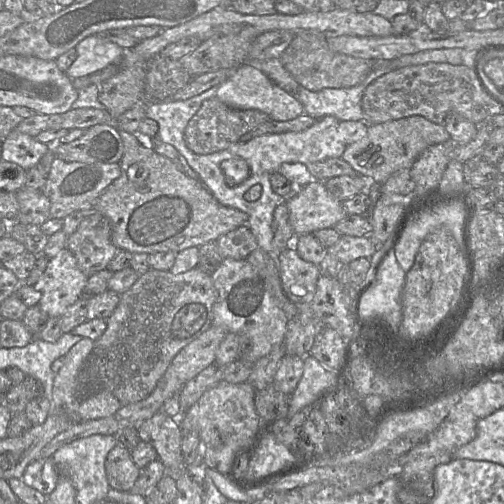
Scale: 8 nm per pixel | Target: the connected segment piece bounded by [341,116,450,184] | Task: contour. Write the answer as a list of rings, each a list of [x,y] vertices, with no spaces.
[[[410,116],[380,124],[367,125],[366,134],[357,142],[346,145],[341,158],[357,174],[370,182],[383,184],[395,172],[411,168],[415,160],[430,146],[450,140],[443,125],[422,116]]]

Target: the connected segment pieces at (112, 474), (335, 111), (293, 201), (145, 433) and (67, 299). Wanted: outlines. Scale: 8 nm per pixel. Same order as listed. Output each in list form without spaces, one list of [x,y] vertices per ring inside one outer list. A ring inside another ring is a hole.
[[[118,443],[107,455],[105,470],[110,488],[121,492],[132,491],[141,471],[130,451]]]
[[[374,62],[373,70],[356,86],[325,88],[321,91],[299,88],[294,96],[302,104],[304,113],[316,120],[333,116],[338,121],[358,121],[363,119],[361,99],[365,89],[376,79],[393,70],[391,62]]]
[[[312,179],[287,198],[287,207],[289,210],[289,220],[296,236],[302,234],[314,233],[320,229],[334,227],[341,221],[346,213],[342,202],[335,199],[327,190],[325,183]]]
[[[159,411],[137,426],[142,441],[151,444],[165,467],[165,474],[175,481],[184,471],[182,432],[179,421],[166,411]]]
[[[65,247],[49,259],[45,272],[34,285],[42,295],[38,305],[49,317],[61,317],[70,305],[83,296],[88,278],[79,268],[73,253]]]

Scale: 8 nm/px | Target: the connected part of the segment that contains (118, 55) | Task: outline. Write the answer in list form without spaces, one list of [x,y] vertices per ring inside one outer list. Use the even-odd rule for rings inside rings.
[[[100,36],[85,38],[76,46],[76,51],[77,58],[66,71],[72,80],[119,63],[125,52],[119,45]]]

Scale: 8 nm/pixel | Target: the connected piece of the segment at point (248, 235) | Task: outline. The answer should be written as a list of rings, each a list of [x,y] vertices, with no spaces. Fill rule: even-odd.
[[[247,224],[222,235],[216,242],[223,259],[246,259],[251,252],[258,248],[257,239]]]

